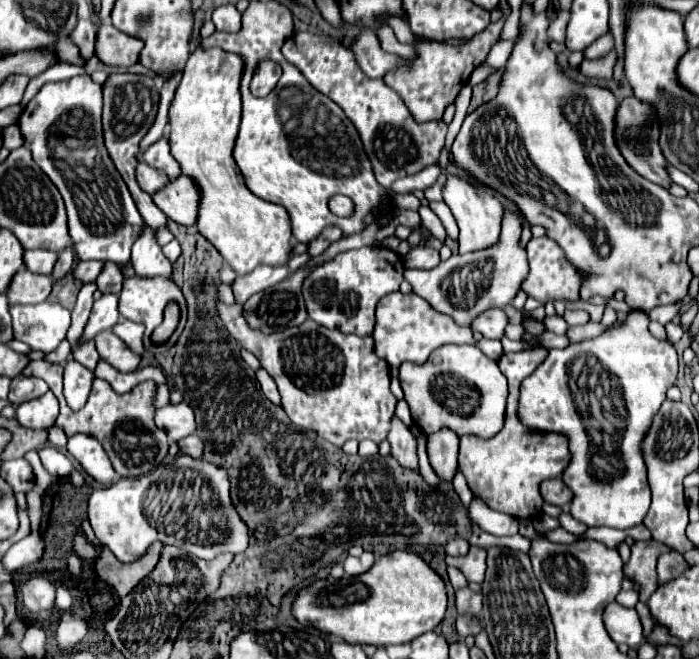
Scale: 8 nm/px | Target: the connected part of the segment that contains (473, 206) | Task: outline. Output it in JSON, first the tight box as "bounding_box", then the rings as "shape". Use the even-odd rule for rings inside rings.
{"bounding_box":[443,175,509,253],"shape":[[[447,175],[443,197],[459,225],[459,253],[471,253],[471,251],[487,249],[499,243],[503,211],[509,205],[501,195],[497,195],[495,191],[483,189],[479,183],[473,183],[473,179],[469,177]]]}

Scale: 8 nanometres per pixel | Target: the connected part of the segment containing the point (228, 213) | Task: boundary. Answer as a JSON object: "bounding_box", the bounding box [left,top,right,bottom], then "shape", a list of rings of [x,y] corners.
{"bounding_box":[169,49,291,273],"shape":[[[197,49],[191,53],[185,75],[181,79],[179,89],[175,91],[175,99],[169,109],[169,145],[171,155],[177,159],[181,173],[189,175],[201,191],[199,199],[199,217],[197,229],[199,233],[221,253],[223,261],[237,273],[251,273],[257,265],[281,265],[287,263],[291,251],[291,231],[289,231],[289,215],[285,207],[259,199],[247,189],[237,163],[233,159],[233,145],[239,131],[241,121],[241,95],[239,95],[239,79],[241,79],[243,61],[233,53],[223,53],[221,49]]]}

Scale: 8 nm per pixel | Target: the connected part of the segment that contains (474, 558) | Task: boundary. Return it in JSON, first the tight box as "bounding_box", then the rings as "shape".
{"bounding_box":[445,545,487,583],"shape":[[[471,545],[467,555],[463,555],[463,557],[449,557],[447,555],[445,563],[451,567],[457,567],[467,577],[467,581],[481,583],[483,575],[485,575],[485,557],[487,557],[485,549]]]}

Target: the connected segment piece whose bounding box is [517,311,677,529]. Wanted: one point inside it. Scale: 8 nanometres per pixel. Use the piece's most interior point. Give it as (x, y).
(602, 394)

